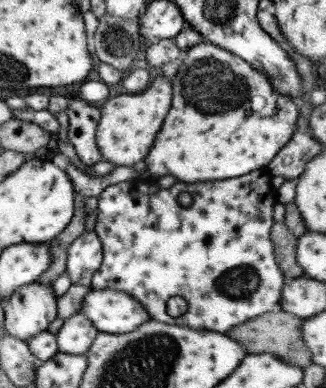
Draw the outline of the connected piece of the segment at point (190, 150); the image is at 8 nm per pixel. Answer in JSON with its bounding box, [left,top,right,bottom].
[140,41,299,182]

